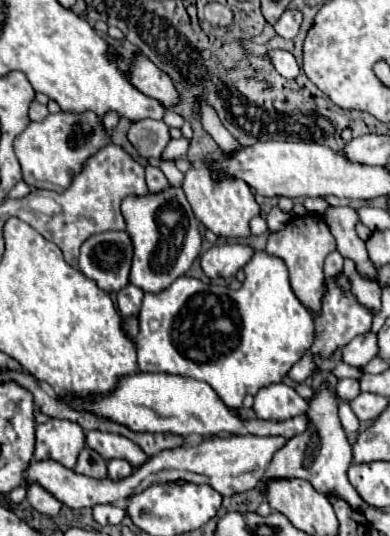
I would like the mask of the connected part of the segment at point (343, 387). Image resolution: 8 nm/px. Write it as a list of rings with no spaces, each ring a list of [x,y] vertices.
[[[341,378],[339,382],[337,382],[337,386],[335,386],[335,394],[339,396],[339,398],[343,398],[343,400],[353,400],[357,394],[359,394],[361,390],[359,390],[359,382],[355,380],[355,378]]]

